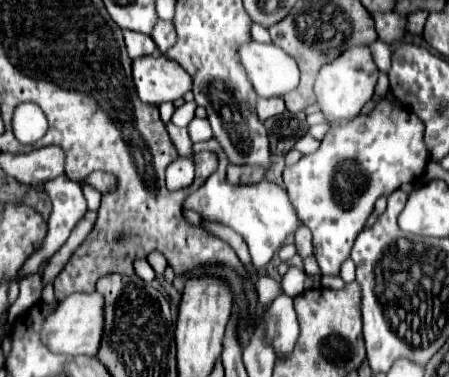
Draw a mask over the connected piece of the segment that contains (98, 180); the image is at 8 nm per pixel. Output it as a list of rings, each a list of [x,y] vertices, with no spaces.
[[[92,172],[82,182],[96,188],[100,194],[108,194],[110,190],[116,190],[116,184],[118,184],[116,178],[112,174],[106,174],[106,172]]]

